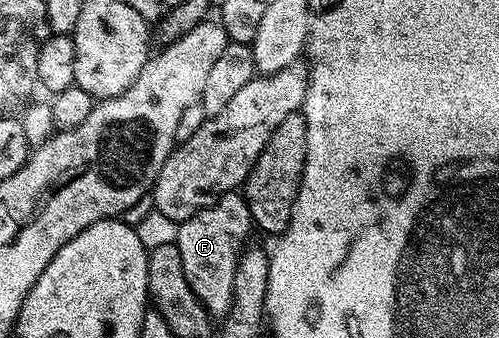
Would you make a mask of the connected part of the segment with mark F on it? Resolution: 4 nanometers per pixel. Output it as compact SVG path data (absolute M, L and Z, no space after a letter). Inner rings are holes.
M227 191L214 205L194 213L179 224L175 241L178 253L182 253L182 273L190 281L190 289L202 301L208 314L223 317L230 313L233 301L234 273L238 269L239 257L246 241L244 238L254 231L252 214L243 194Z

